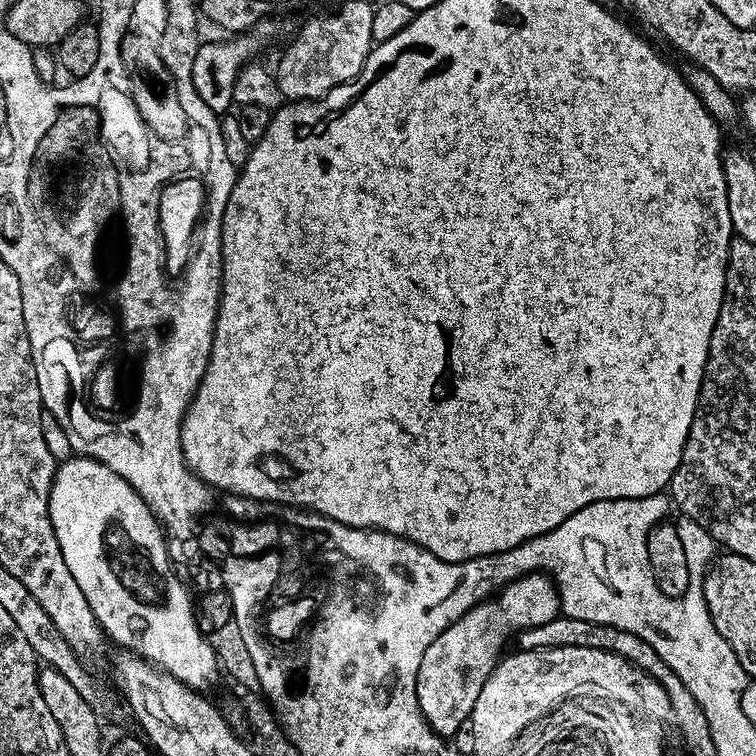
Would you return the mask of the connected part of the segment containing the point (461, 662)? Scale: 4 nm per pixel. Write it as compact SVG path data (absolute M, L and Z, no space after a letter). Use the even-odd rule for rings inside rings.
M531 572L530 575L518 578L499 589L491 598L476 604L466 614L462 614L462 618L442 630L442 634L438 634L438 638L434 638L430 646L426 646L426 654L422 654L422 666L418 666L416 675L418 705L433 731L439 736L452 738L462 722L471 717L474 702L478 702L478 694L482 694L486 678L490 678L490 674L500 663L505 651L504 643L511 638L512 632L527 633L531 629L541 628L560 615L560 593L556 590L556 583L543 572Z

